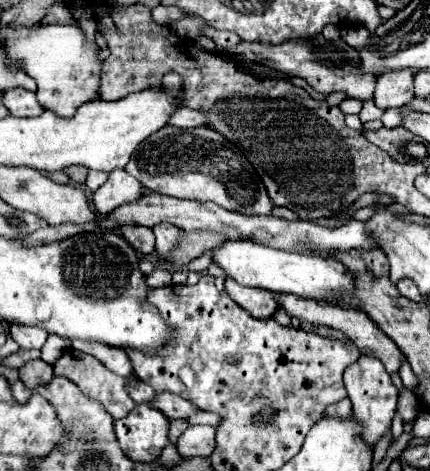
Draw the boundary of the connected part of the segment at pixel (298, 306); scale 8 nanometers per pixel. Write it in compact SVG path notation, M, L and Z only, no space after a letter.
M278 295L278 303L286 309L286 313L290 317L296 317L298 321L310 321L310 323L324 323L332 329L338 329L342 333L346 333L354 345L360 349L360 353L364 355L372 355L372 357L378 357L386 371L388 373L398 373L402 361L404 361L404 353L396 347L396 343L392 343L392 339L382 333L372 321L370 317L364 313L364 311L358 311L358 309L346 309L346 307L340 307L340 305L324 305L324 301L304 301L302 297L292 297L292 295Z

